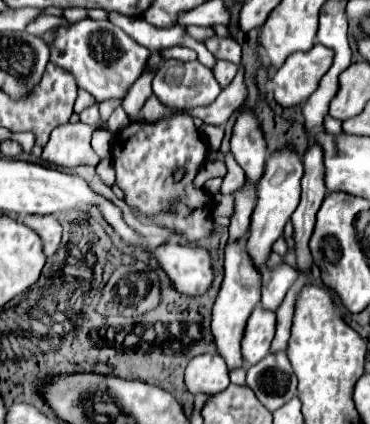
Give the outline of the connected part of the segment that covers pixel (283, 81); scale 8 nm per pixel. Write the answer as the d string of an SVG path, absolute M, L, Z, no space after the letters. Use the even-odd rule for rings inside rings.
M315 44L309 52L293 52L273 76L277 104L287 108L307 100L329 70L331 60L333 52L321 44Z

